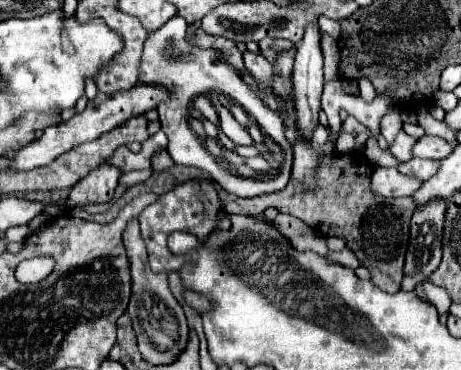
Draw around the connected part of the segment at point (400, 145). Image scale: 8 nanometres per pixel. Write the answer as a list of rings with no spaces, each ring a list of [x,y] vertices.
[[[404,130],[396,136],[396,140],[390,146],[390,154],[398,160],[398,162],[408,162],[412,158],[412,146],[414,146],[414,138],[408,136]]]

